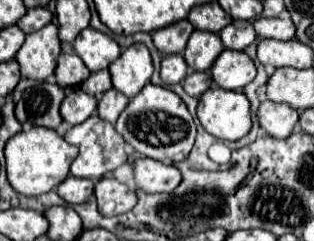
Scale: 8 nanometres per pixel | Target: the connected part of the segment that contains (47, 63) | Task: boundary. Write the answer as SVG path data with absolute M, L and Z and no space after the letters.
M48 24L42 30L26 36L26 42L16 54L16 62L20 64L20 72L24 78L42 82L54 72L58 54L60 54L58 30L54 24Z

